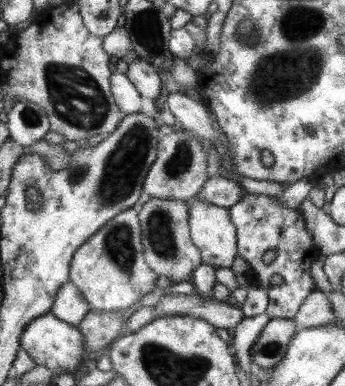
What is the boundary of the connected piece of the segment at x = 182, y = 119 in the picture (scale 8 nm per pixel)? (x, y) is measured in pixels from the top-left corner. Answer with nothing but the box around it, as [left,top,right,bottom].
[164,92,218,142]

